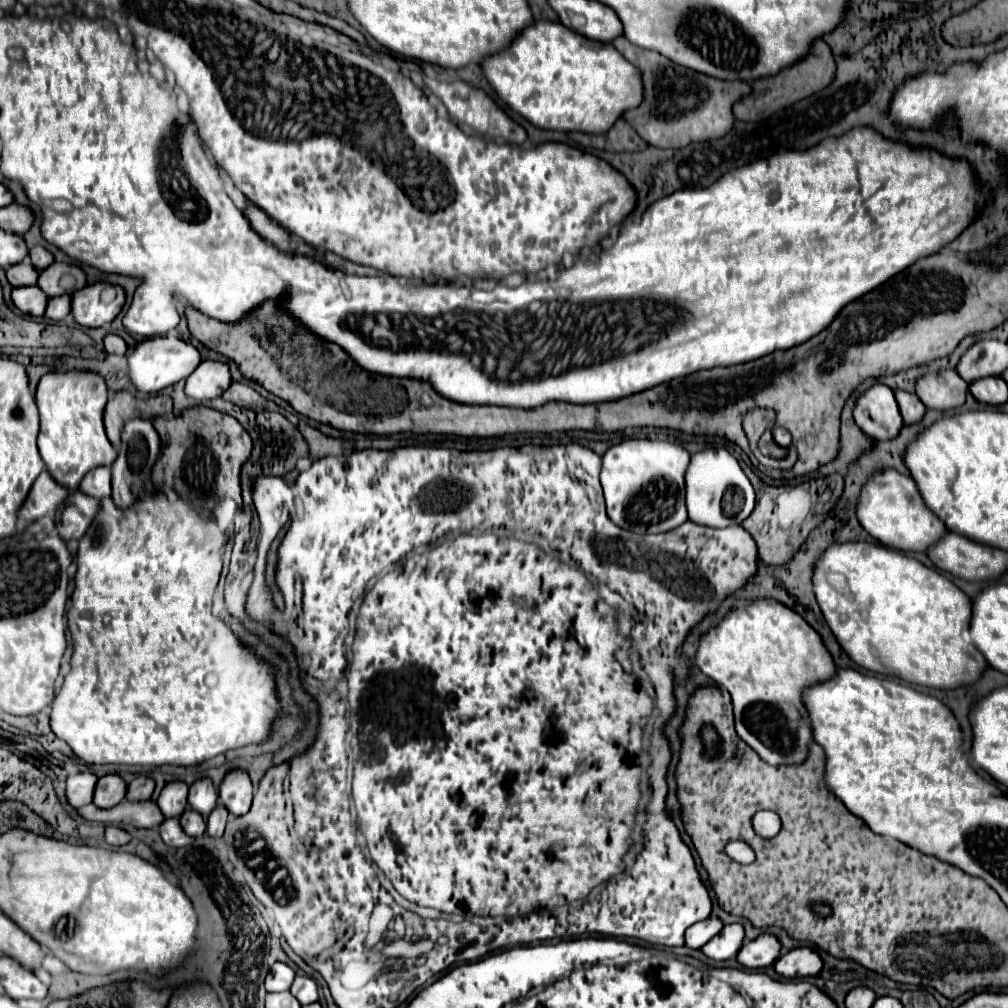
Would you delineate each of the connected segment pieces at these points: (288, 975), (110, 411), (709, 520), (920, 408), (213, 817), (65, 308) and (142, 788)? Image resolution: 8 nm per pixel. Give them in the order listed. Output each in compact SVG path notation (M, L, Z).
M274 963L268 977L266 977L266 989L270 993L276 993L276 991L288 991L292 981L294 981L296 973L292 967L288 967L286 963Z
M120 391L116 393L104 411L104 427L106 427L106 435L110 439L110 443L118 449L120 447L120 433L122 427L128 419L136 419L136 417L144 417L144 399L136 399L132 393L128 391Z
M704 449L690 457L686 471L688 519L706 527L728 527L742 523L754 509L754 487L738 461L726 449Z
M894 389L894 397L900 405L900 413L902 413L904 423L916 423L922 419L926 407L914 393L908 393L904 389Z
M218 805L212 813L210 813L210 817L206 819L206 823L208 823L208 835L210 837L214 837L214 839L218 839L218 837L222 837L222 833L224 833L224 827L226 827L226 817L228 817L228 811L224 809L224 805Z
M60 295L48 301L44 317L50 321L62 321L68 313L70 313L70 295Z
M136 777L128 789L126 789L126 799L128 801L148 801L154 791L154 781L146 777Z

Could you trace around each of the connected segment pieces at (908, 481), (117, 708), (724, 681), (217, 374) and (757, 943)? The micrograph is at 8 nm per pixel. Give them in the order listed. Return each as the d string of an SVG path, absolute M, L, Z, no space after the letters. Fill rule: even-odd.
M880 469L880 473L868 477L860 491L860 501L856 503L856 517L876 541L900 551L924 553L946 533L946 525L924 505L912 477L902 475L896 469Z
M156 493L154 497L142 497L126 511L118 511L112 499L102 501L102 509L86 535L80 539L78 555L76 555L76 589L72 593L72 607L68 611L68 627L74 641L74 655L72 655L72 669L64 677L64 685L54 699L52 713L50 713L50 727L56 737L64 739L76 757L80 757L88 765L174 765L174 767L188 767L204 763L216 755L222 755L230 749L240 749L250 743L266 741L272 735L274 721L282 709L278 691L276 691L276 669L260 659L252 649L248 649L238 635L224 623L220 615L212 613L214 589L218 585L222 561L220 549L226 543L226 535L218 529L218 525L208 519L202 521L198 515L184 503L174 501L170 503L166 495Z
M738 599L724 619L700 637L700 641L694 645L692 659L696 667L716 685L728 689L734 705L736 731L756 753L760 753L762 759L766 759L770 765L794 765L804 761L812 735L808 733L810 723L808 713L800 701L800 691L804 685L830 679L836 671L836 665L820 635L798 613L772 599Z
M202 361L188 377L184 385L184 393L190 399L206 401L220 397L230 385L228 365L220 361Z
M760 935L738 951L738 963L748 969L762 969L772 965L780 955L780 943L772 935Z

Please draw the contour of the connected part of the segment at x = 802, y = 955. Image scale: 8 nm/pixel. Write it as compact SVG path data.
M796 947L778 959L774 963L774 969L778 975L788 979L810 977L818 975L818 971L822 969L822 959L810 947Z

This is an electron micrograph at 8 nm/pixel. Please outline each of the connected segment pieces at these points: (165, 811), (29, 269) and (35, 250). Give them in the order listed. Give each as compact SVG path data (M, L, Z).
M174 781L162 789L156 803L158 803L162 815L166 819L170 819L170 817L180 817L180 813L184 813L184 809L188 809L186 797L188 797L188 785Z
M22 261L22 263L16 263L16 265L8 267L8 269L6 269L6 277L8 277L8 283L10 283L12 287L36 285L38 271L36 271L28 261Z
M32 247L30 249L30 259L32 259L32 265L38 269L38 271L42 271L44 267L48 267L48 265L52 265L52 255L44 249L44 247Z

